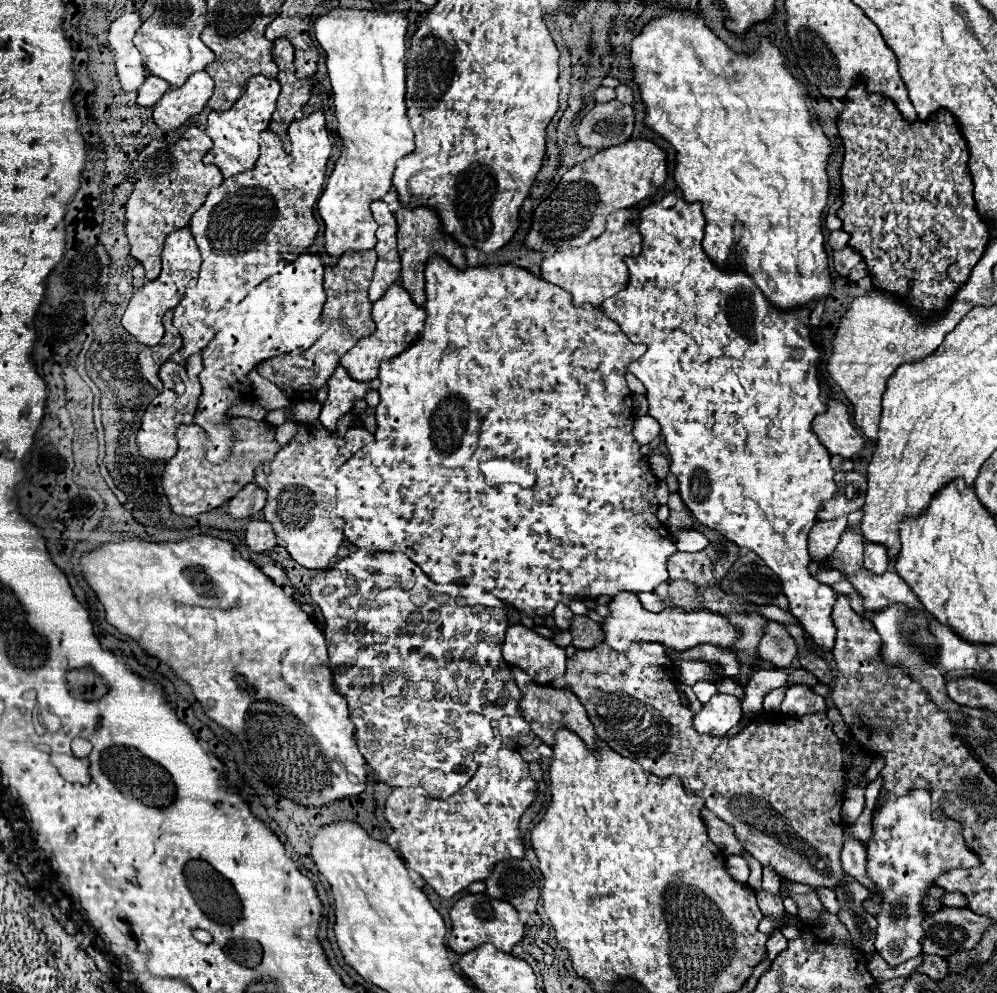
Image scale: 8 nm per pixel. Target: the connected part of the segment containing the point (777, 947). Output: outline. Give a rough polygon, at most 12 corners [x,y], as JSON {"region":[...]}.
{"region":[[776,928],[768,936],[768,958],[774,960],[788,944]]}

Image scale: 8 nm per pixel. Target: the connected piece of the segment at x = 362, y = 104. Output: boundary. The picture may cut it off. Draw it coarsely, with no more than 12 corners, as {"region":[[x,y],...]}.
{"region":[[332,8],[342,152],[318,212],[326,252],[376,246],[370,204],[414,146],[406,12]]}

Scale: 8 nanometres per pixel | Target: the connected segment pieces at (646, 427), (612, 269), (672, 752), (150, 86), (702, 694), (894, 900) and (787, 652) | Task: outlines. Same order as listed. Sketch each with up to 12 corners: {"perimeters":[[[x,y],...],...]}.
{"perimeters":[[[638,416],[632,430],[638,444],[660,436],[656,418]],[[634,210],[582,248],[544,258],[542,280],[578,306],[602,306],[628,284],[642,250]],[[658,642],[580,652],[596,736],[782,878],[842,878],[826,712],[704,736]],[[146,76],[138,88],[138,104],[152,108],[170,86]],[[712,682],[694,684],[694,694],[706,704],[718,690]],[[930,792],[872,810],[876,952],[922,952],[936,878],[980,864]],[[768,620],[758,654],[776,668],[796,656],[786,624]]]}

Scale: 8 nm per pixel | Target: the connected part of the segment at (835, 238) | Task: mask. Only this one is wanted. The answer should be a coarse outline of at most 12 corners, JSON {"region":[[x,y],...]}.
{"region":[[834,230],[828,238],[834,250],[842,250],[850,240],[848,232]]}

